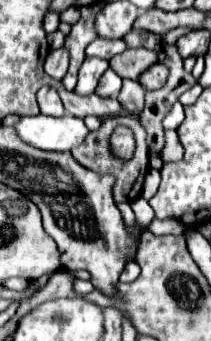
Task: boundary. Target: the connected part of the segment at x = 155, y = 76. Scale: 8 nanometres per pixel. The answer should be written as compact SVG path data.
M152 65L150 69L146 69L140 77L140 83L148 89L148 91L154 91L154 89L160 89L164 85L164 81L168 79L168 67L166 65Z

